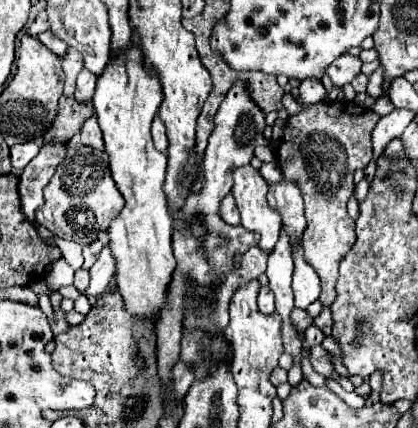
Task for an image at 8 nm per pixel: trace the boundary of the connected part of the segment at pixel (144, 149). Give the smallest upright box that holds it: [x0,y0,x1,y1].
[94,46,176,324]

